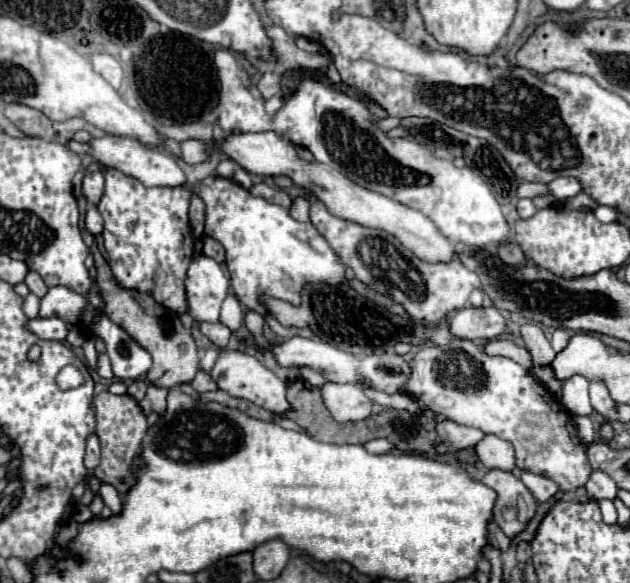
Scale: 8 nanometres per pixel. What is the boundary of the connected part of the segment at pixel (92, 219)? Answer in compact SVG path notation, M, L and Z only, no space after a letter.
M89 206L87 216L85 216L85 228L87 228L93 236L97 236L97 234L103 232L103 218L101 218L97 206Z

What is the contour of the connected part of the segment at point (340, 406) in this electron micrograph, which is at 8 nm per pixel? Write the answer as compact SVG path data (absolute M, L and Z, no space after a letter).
M327 382L323 388L323 402L337 422L365 420L373 412L373 402L355 384Z

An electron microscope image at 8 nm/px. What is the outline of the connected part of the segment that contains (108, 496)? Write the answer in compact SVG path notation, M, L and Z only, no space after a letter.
M101 482L101 486L99 486L99 494L101 494L105 506L109 506L113 514L119 514L119 512L121 512L121 498L119 498L117 490L115 490L111 484Z

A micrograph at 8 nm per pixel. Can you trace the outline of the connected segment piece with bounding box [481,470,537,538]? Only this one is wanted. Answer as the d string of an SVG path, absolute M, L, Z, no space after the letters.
M489 470L481 478L481 482L497 492L497 502L493 506L493 522L509 538L513 538L533 518L537 506L535 498L513 472Z

